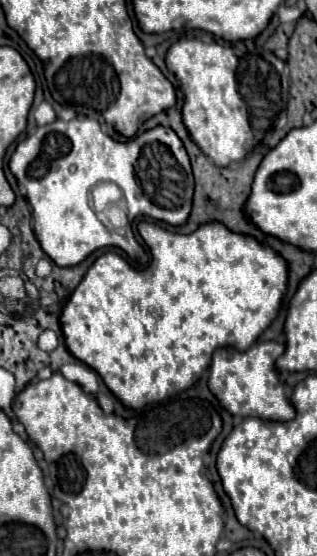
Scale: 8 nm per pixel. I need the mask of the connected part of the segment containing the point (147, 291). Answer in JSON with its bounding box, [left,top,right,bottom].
[61,220,289,410]

